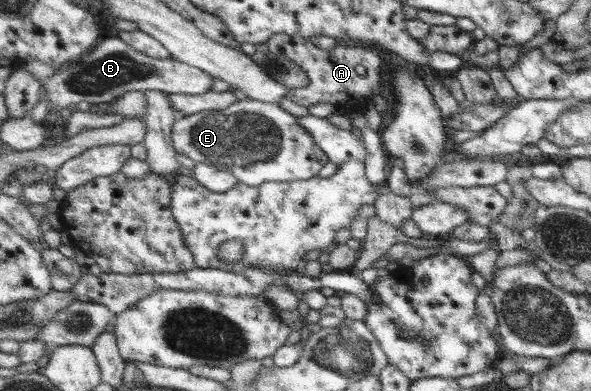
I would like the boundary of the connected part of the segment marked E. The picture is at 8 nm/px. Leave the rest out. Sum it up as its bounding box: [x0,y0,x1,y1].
[172,98,330,186]

